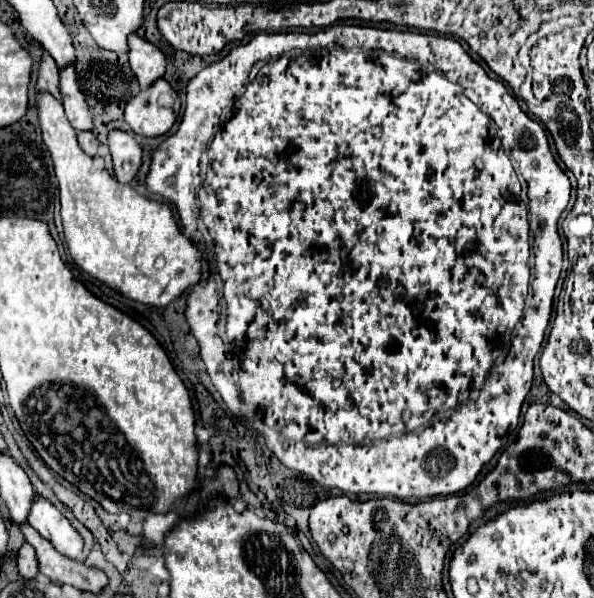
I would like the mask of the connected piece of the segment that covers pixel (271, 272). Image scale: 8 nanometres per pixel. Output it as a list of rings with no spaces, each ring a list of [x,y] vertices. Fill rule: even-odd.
[[[334,24],[334,26],[323,28],[320,32],[316,32],[316,34],[306,34],[306,32],[257,33],[248,44],[240,44],[240,46],[232,48],[232,52],[226,58],[222,58],[220,62],[204,68],[200,74],[196,74],[188,82],[188,88],[186,88],[186,112],[184,112],[184,118],[182,118],[182,122],[178,126],[178,132],[172,134],[172,136],[168,136],[160,144],[160,148],[154,152],[154,156],[152,156],[150,174],[146,178],[146,188],[152,194],[162,196],[166,202],[170,202],[170,204],[174,204],[178,208],[183,231],[197,242],[201,241],[201,235],[197,228],[197,219],[200,212],[200,218],[204,220],[204,224],[206,224],[206,228],[208,228],[208,232],[210,232],[210,236],[214,240],[216,260],[218,260],[218,272],[220,272],[220,278],[222,278],[222,298],[220,298],[218,287],[215,281],[213,281],[215,274],[211,272],[208,278],[209,282],[204,285],[203,289],[196,290],[194,294],[188,296],[186,318],[188,318],[188,324],[190,324],[190,328],[192,328],[192,332],[194,332],[194,336],[196,336],[196,340],[200,344],[200,356],[202,356],[202,360],[204,360],[204,364],[208,368],[210,380],[216,386],[216,390],[220,392],[220,396],[226,402],[226,406],[230,408],[230,412],[234,416],[240,416],[244,420],[250,420],[252,426],[264,436],[266,446],[274,452],[274,456],[284,466],[314,478],[318,484],[322,484],[326,488],[340,488],[340,490],[344,490],[344,493],[364,494],[364,492],[368,492],[368,494],[382,494],[382,496],[394,496],[394,498],[400,498],[400,500],[406,500],[406,498],[448,496],[448,494],[464,492],[476,480],[476,476],[482,470],[482,466],[500,450],[502,440],[508,434],[508,430],[514,428],[514,426],[518,426],[522,402],[524,402],[524,398],[526,398],[526,394],[528,394],[528,390],[532,386],[532,362],[534,362],[534,356],[538,354],[538,350],[542,346],[544,332],[546,332],[548,322],[550,322],[550,312],[553,311],[554,304],[554,291],[562,271],[562,242],[560,242],[560,236],[558,236],[558,218],[566,210],[570,200],[570,184],[568,182],[570,182],[568,176],[554,162],[554,156],[550,152],[550,146],[548,146],[548,138],[546,138],[544,128],[538,122],[534,122],[520,108],[518,100],[506,90],[506,86],[502,82],[490,78],[474,60],[470,60],[468,52],[456,40],[452,40],[452,38],[440,38],[440,36],[432,36],[432,34],[420,34],[420,32],[398,32],[398,30],[380,30],[380,28],[370,28],[370,26]],[[212,136],[214,136],[214,142],[212,142],[210,150],[208,150],[208,156],[210,156],[210,172],[206,174],[206,180],[202,182],[202,178],[200,178],[200,158],[202,158],[202,152],[206,150],[206,144],[212,139]],[[196,190],[198,190],[200,210],[196,204]],[[520,196],[521,198],[525,198],[526,204],[520,202]],[[528,211],[530,212],[530,232],[532,232],[532,240],[534,241],[532,248],[534,253],[534,267],[531,270],[532,284],[530,286],[532,286],[532,296],[530,296],[530,300],[526,300],[526,294],[528,294],[528,278],[530,278],[530,264],[528,264],[528,256],[530,256],[530,232],[528,232],[528,218],[526,218]],[[222,302],[226,302],[226,310],[228,310],[226,336],[232,342],[232,352],[234,354],[230,350],[226,352],[226,344],[216,336],[216,328],[218,328],[218,320],[223,306]]]

